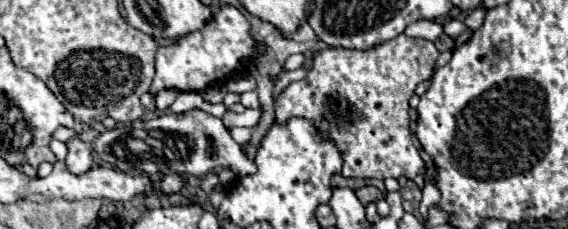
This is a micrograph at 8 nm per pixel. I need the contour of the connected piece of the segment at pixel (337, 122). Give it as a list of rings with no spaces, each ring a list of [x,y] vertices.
[[[399,34],[397,38],[383,42],[369,50],[345,50],[325,48],[319,50],[311,62],[307,76],[299,82],[291,82],[275,100],[275,118],[285,124],[293,116],[311,118],[315,128],[325,136],[333,138],[343,150],[343,176],[347,178],[399,178],[407,176],[413,180],[423,174],[425,162],[419,156],[409,132],[409,98],[413,96],[419,82],[431,78],[439,50],[433,42],[421,38],[409,38]]]

